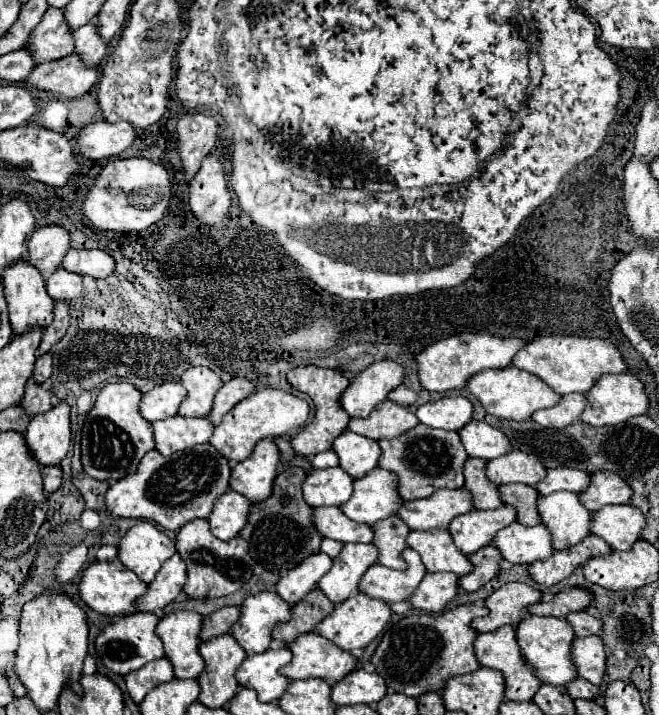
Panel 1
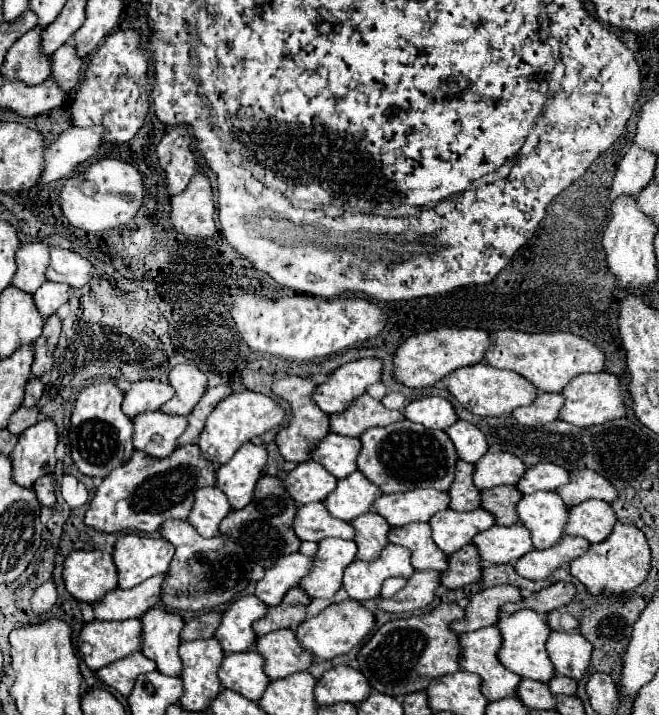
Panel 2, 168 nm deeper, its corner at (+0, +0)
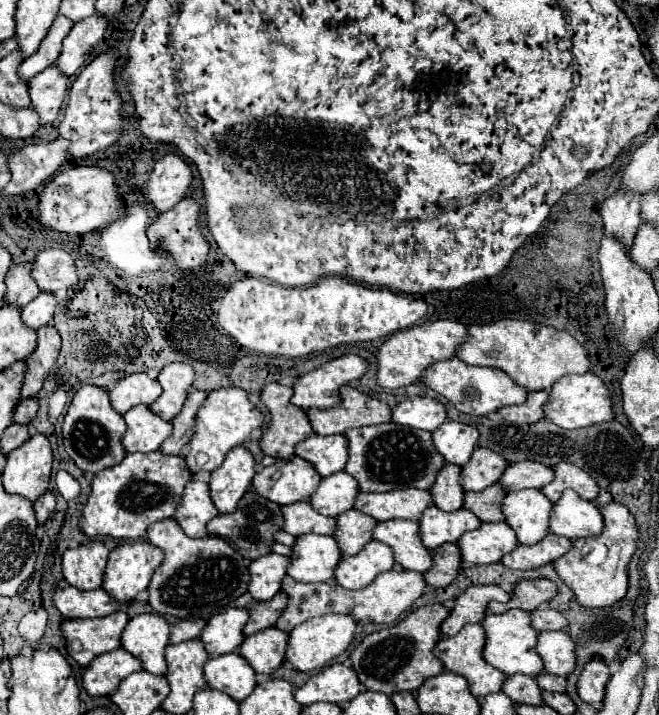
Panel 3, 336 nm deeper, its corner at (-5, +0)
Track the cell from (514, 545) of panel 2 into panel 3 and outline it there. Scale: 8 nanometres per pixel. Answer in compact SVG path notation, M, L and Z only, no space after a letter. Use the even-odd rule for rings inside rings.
M503 521L483 523L481 527L463 533L457 541L457 547L465 563L487 565L501 561L503 553L511 553L517 547L517 537Z

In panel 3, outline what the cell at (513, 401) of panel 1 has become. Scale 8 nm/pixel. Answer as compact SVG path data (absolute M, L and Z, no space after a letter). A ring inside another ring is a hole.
M457 357L435 361L435 365L431 363L429 369L425 369L425 373L421 375L421 381L429 389L443 395L449 403L453 403L457 411L477 415L477 417L493 413L505 405L517 405L525 401L525 393L527 393L527 389L521 389L519 385L515 385L515 381L507 373L501 373L499 369L489 369L489 367L465 365Z

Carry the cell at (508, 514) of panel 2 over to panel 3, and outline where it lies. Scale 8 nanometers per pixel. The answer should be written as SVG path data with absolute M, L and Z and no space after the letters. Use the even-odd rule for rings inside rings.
M489 485L479 493L465 493L463 509L471 511L481 521L503 521L501 517L501 497L505 491L501 485Z

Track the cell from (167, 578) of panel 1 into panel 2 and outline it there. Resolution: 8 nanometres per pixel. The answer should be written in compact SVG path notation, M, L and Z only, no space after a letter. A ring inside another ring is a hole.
M166 573L154 575L148 581L132 589L116 589L104 597L104 601L94 603L96 619L104 621L122 621L132 617L144 617L144 613L156 607L162 601L162 585Z

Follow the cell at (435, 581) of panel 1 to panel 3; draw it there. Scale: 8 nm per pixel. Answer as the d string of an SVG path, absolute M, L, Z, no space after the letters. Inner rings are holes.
M385 571L381 575L377 575L373 579L371 585L367 585L365 589L359 591L347 591L339 585L335 585L333 581L325 581L325 583L299 583L293 577L285 575L281 581L281 591L287 595L287 607L281 613L281 617L277 619L275 627L289 633L295 625L325 615L325 613L343 613L343 615L351 615L355 621L371 621L371 623L393 623L403 611L407 611L415 599L419 599L423 595L425 589L425 579L423 573L413 573L413 571Z

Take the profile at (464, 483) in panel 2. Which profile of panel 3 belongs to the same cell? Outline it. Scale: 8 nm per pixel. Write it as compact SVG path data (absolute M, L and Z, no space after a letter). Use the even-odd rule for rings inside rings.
M443 465L443 469L437 473L435 483L429 487L433 505L441 511L457 511L463 507L463 495L459 483L461 467L459 465Z

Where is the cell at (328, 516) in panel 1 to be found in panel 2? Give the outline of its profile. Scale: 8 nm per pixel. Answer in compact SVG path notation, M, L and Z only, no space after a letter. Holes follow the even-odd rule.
M308 503L296 511L296 535L302 541L322 541L328 537L354 539L356 531L348 521L332 517L324 503Z

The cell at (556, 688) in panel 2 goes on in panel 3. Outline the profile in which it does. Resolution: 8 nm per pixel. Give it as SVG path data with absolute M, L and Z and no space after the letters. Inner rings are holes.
M539 673L539 675L535 677L535 681L537 681L539 689L559 691L559 693L565 691L565 685L567 685L565 677L557 677L557 675L551 675L551 673Z

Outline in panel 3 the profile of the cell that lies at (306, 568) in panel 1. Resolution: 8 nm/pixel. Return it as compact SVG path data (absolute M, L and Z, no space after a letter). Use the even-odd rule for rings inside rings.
M267 553L257 557L249 565L249 593L255 601L269 601L281 589L281 577L285 577L285 569L289 565L289 557Z

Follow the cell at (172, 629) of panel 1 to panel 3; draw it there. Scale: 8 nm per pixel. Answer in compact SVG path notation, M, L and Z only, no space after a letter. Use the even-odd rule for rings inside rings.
M145 613L129 619L121 633L121 647L141 661L141 667L153 675L163 675L165 647L169 643L171 625L155 613Z

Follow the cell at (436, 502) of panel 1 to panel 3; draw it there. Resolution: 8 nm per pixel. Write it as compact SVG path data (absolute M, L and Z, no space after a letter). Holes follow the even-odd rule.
M395 489L387 493L359 493L355 509L377 519L413 519L419 521L421 513L431 507L431 497L423 489Z

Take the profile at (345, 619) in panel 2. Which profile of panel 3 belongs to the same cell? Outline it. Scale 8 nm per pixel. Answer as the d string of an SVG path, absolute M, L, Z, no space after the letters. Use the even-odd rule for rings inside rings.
M335 613L321 615L321 617L315 617L315 619L309 619L309 621L297 625L297 629L293 629L289 633L285 663L291 663L295 671L313 671L313 669L327 665L333 657L341 655L349 647L349 643L353 641L355 627L357 627L357 623L353 621L353 617L335 615Z

